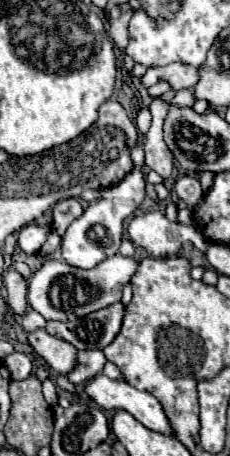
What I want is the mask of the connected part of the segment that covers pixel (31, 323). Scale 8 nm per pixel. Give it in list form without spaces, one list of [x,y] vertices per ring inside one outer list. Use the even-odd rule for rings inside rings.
[[[28,310],[28,312],[22,316],[20,326],[22,326],[22,330],[24,330],[26,334],[30,334],[30,332],[34,332],[34,330],[38,330],[38,328],[44,328],[44,326],[46,326],[46,320],[44,320],[38,312]]]

